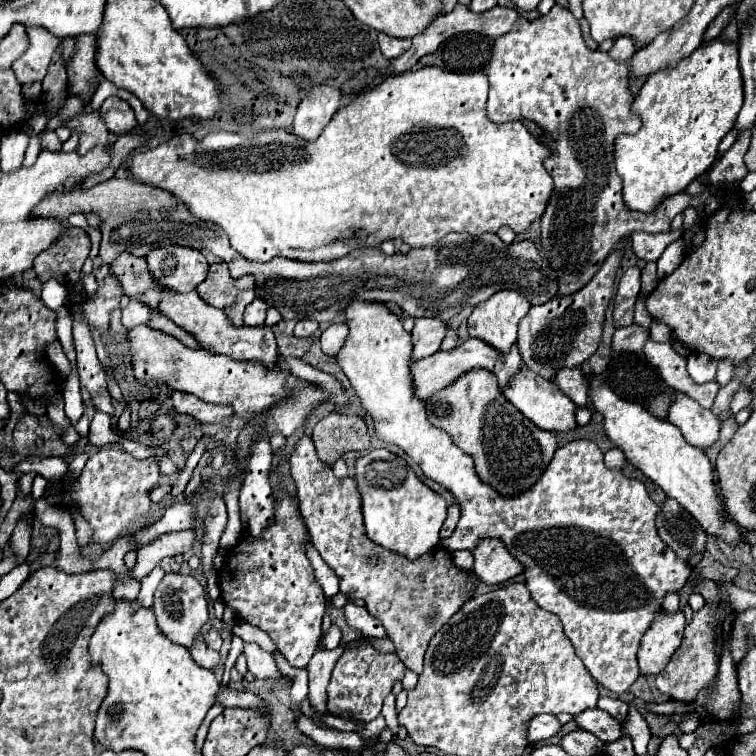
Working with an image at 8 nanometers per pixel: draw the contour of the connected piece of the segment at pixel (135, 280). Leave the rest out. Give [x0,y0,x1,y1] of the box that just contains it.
[110,252,156,302]

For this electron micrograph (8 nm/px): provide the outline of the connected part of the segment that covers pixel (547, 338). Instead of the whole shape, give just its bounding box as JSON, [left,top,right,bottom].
[518,248,624,380]

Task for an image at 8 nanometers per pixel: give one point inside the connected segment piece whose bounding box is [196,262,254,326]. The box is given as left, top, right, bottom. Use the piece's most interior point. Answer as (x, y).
(220, 290)

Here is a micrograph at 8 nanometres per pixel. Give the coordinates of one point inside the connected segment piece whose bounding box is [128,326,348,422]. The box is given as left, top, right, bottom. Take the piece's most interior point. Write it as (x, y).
(160, 359)

